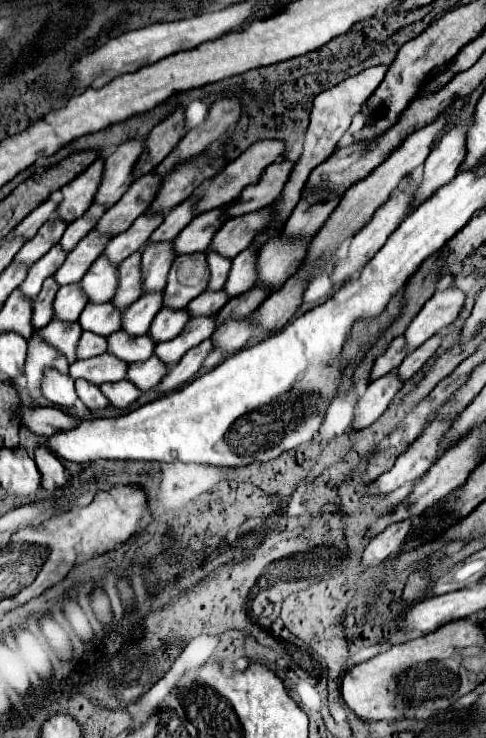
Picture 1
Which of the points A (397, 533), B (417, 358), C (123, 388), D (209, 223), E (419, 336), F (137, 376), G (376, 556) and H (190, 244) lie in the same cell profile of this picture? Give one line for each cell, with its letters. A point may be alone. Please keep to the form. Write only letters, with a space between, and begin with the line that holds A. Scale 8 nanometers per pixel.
A G
B
C
D H
E
F

